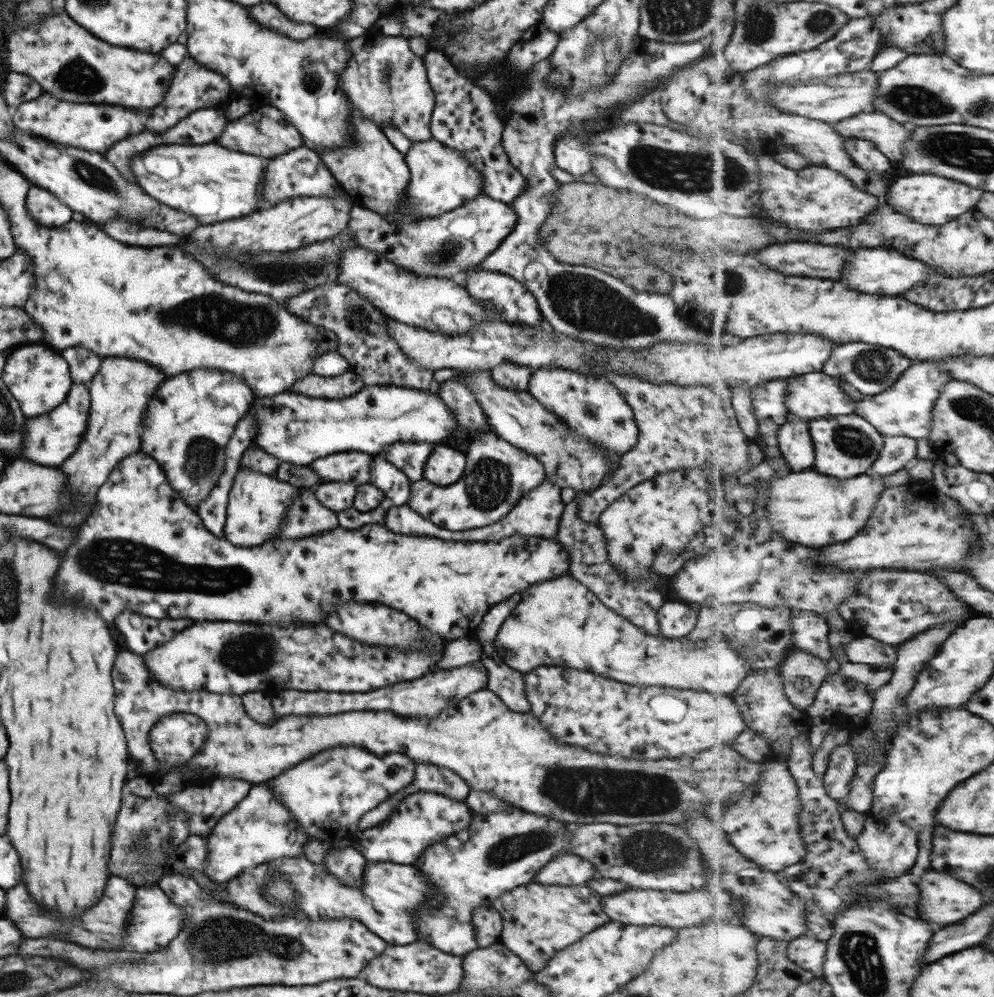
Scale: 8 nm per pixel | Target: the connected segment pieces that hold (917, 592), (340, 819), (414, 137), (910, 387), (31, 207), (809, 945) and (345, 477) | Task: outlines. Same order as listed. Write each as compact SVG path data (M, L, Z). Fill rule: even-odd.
M869 570L861 576L857 590L848 596L839 608L840 614L851 626L865 636L876 638L881 642L898 647L900 644L916 637L920 632L929 630L936 624L944 622L963 622L962 618L973 608L966 602L961 602L937 576L921 574L921 572L901 572L901 570Z
M353 745L321 750L267 780L273 796L289 808L291 818L305 834L331 834L341 838L357 828L359 818L413 780L413 762L403 754L383 754L381 758Z
M401 35L377 39L359 36L346 41L349 58L338 76L340 89L353 110L377 123L399 129L411 142L431 139L430 116L434 94L429 86L422 57L417 56Z
M936 360L917 361L891 389L881 394L864 395L857 402L855 413L872 422L886 437L909 436L915 439L929 439L932 433L934 406L945 385L953 379L950 372L945 371L943 365Z
M29 186L24 205L27 214L45 227L59 227L71 220L72 210L41 187Z
M813 935L803 936L788 941L788 955L805 970L811 971L815 976L823 976L825 954L827 954L827 941L815 938Z
M355 451L333 453L316 458L309 466L322 482L365 484L369 480L371 457L367 453Z

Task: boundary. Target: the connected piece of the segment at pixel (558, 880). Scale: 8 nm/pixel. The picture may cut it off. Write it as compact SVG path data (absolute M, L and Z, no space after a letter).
M561 853L557 856L552 856L549 862L546 862L532 878L531 882L543 885L571 886L583 885L587 880L595 878L591 876L594 870L592 864L588 860L583 860L580 856Z

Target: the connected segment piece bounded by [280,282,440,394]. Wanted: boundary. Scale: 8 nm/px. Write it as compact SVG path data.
M336 282L307 290L301 295L289 297L280 302L291 314L304 321L333 331L336 336L336 351L347 362L348 370L357 375L363 387L391 385L431 391L436 394L440 384L433 379L431 370L417 368L413 360L401 350L388 333L388 316L372 307L353 288Z

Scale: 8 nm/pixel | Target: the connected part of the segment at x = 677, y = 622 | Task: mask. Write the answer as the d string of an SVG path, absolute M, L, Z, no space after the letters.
M665 602L656 612L659 632L671 639L681 639L695 626L695 610L679 602Z

